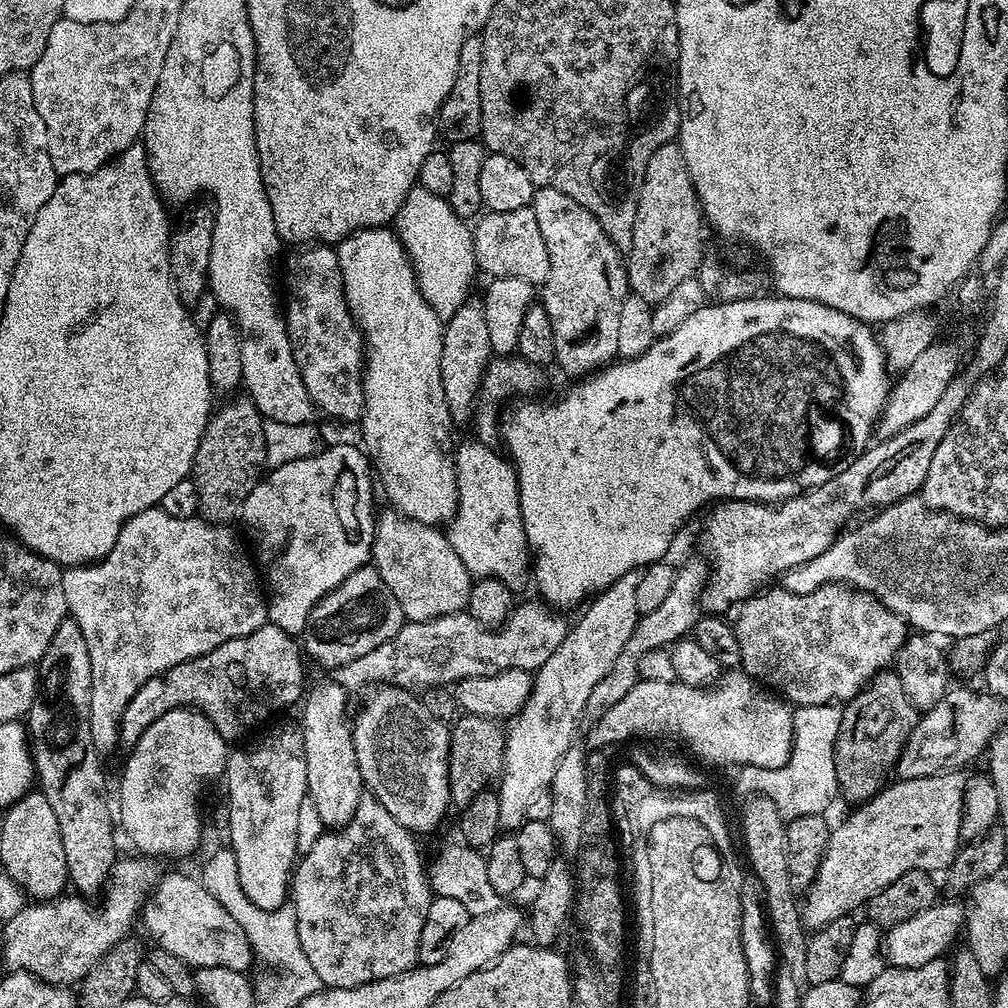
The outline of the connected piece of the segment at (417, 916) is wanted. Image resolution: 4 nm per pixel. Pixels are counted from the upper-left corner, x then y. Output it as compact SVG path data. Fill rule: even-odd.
M370 794L360 800L354 818L345 828L325 831L324 835L299 857L291 875L290 900L296 910L298 942L310 958L321 985L353 988L382 978L394 978L417 967L418 938L426 923L426 910L434 895L428 887L426 864L420 861L417 837Z

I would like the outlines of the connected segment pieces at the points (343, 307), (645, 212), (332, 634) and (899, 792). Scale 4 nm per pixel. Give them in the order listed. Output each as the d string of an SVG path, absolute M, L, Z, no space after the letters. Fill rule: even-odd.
M304 246L288 260L288 300L286 296L286 319L288 337L302 374L302 382L310 394L313 405L336 420L359 421L364 415L364 335L348 309L344 297L344 283L336 261L336 249L332 246Z
M679 143L658 146L658 150L650 154L650 162L646 166L646 178L638 198L638 214L634 218L634 242L626 254L629 289L647 304L660 304L662 298L666 298L666 294L670 294L670 290L678 286L678 282L686 282L686 278L699 273L705 259L704 232L706 233L706 221L700 210L700 199Z
M365 566L350 574L346 582L330 590L330 594L322 597L314 610L310 610L302 633L302 648L309 657L312 655L324 667L335 670L394 638L404 623L404 611L398 598L390 594L375 567Z
M949 770L926 778L899 779L896 784L889 783L875 796L853 807L852 813L828 833L828 844L824 847L824 857L818 866L818 874L811 887L806 890L805 896L808 897L803 897L802 900L805 929L815 930L834 922L834 918L852 916L859 904L860 907L867 905L869 898L878 894L878 890L890 886L894 878L902 878L902 874L910 870L922 870L933 874L947 870L954 862L957 848L962 844L960 823L966 787L964 774L960 770Z

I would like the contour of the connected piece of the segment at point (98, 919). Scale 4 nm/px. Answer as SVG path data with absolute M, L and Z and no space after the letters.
M131 854L125 858L117 859L115 866L112 867L112 872L108 875L108 882L106 887L103 889L102 897L104 896L104 901L101 904L92 904L96 902L89 902L85 897L79 894L61 894L56 897L55 900L46 900L43 902L28 902L25 903L22 910L18 910L18 914L14 914L14 918L3 921L2 928L4 928L4 960L9 965L9 969L15 970L17 972L29 972L34 974L38 979L46 981L48 984L62 984L65 986L76 986L79 985L80 979L82 979L85 974L87 974L93 966L104 957L111 948L113 948L119 940L125 939L129 935L128 932L132 928L132 923L137 923L138 917L141 915L142 909L144 907L145 900L148 899L152 894L152 889L160 883L160 878L162 875L162 869L159 868L157 861L155 859L149 858L143 854Z

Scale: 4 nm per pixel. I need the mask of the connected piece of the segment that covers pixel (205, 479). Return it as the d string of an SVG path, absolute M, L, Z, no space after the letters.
M236 394L229 400L232 401L225 408L217 407L209 416L198 454L194 454L190 477L198 490L199 515L210 524L225 526L240 516L250 490L254 490L266 472L264 417L247 394Z

